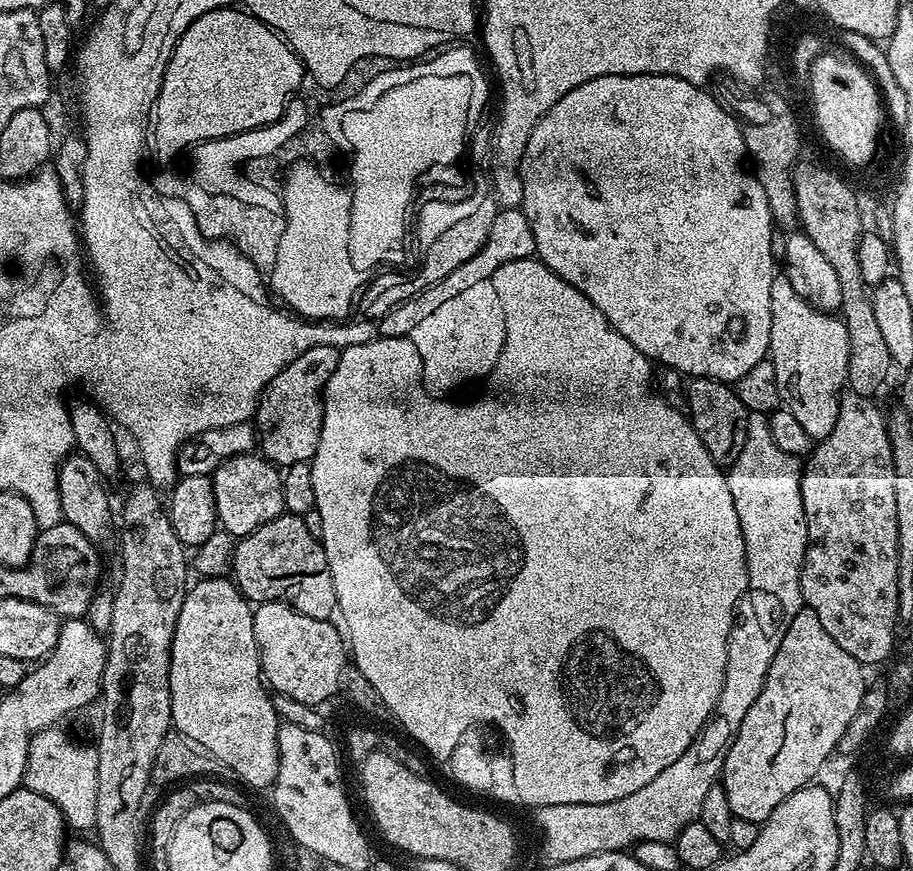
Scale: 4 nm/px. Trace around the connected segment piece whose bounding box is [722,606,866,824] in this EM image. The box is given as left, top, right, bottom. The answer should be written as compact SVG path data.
M805 606L801 608L798 614L794 614L794 622L790 622L790 630L786 630L786 638L782 638L782 646L778 646L778 654L774 654L774 662L770 662L770 670L766 674L762 694L758 694L754 706L750 706L750 710L746 713L746 718L738 730L738 738L734 738L734 746L730 746L730 750L724 759L722 783L726 790L726 798L730 802L730 810L735 819L749 820L755 824L760 824L768 819L769 814L787 796L794 794L799 788L808 787L817 779L816 775L819 774L820 767L827 762L828 755L839 749L842 734L846 734L846 726L850 726L850 718L854 718L854 714L858 714L858 706L862 706L862 698L866 691L864 672L865 669L862 665L854 658L850 658L850 654L846 654L846 650L842 650L842 646L838 646L838 642L834 642L834 638L830 638L830 634L826 634L826 629L823 628L822 622L818 619L818 614L814 614L814 610L810 610Z

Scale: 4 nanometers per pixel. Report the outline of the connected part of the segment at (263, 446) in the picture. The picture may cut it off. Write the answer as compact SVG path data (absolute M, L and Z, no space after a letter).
M314 346L306 354L298 354L264 389L254 423L259 451L271 464L286 469L291 464L311 461L318 450L324 421L324 387L334 374L334 366L338 366L340 353L341 349L334 346Z

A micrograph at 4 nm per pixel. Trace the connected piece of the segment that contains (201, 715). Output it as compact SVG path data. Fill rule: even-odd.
M210 577L197 579L184 595L174 642L170 650L170 706L172 728L202 742L228 768L241 776L252 788L267 789L276 780L280 765L278 730L281 719L272 705L272 697L260 671L260 651L254 638L253 605L231 579Z

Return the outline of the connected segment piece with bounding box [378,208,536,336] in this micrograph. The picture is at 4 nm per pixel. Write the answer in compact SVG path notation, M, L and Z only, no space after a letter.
M500 208L492 219L490 234L486 238L486 242L474 254L474 258L466 258L466 262L462 262L462 266L450 270L450 274L446 274L446 278L442 278L436 284L431 284L428 288L423 288L416 296L408 296L405 304L390 309L381 320L378 320L379 335L411 336L414 326L418 326L418 322L430 318L430 314L434 314L434 310L438 310L438 306L450 302L450 298L454 298L454 294L462 294L462 290L466 290L478 282L487 285L491 281L494 270L498 270L498 266L506 266L506 262L527 260L535 256L534 230L530 230L530 222L524 211L520 208Z

